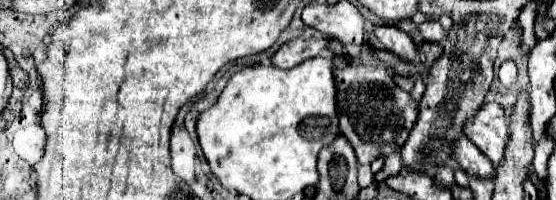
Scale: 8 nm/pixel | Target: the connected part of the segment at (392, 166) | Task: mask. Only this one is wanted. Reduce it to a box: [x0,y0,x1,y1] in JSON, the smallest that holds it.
[374,152,402,182]

